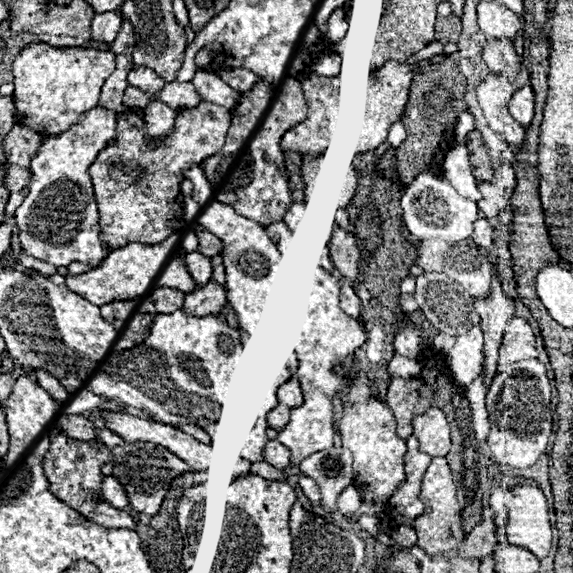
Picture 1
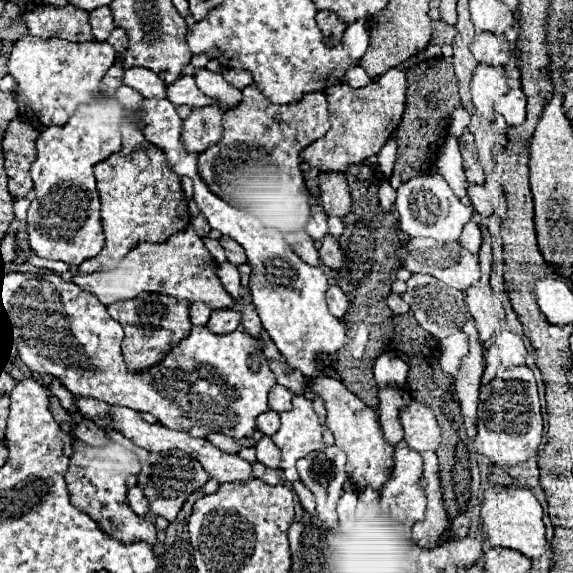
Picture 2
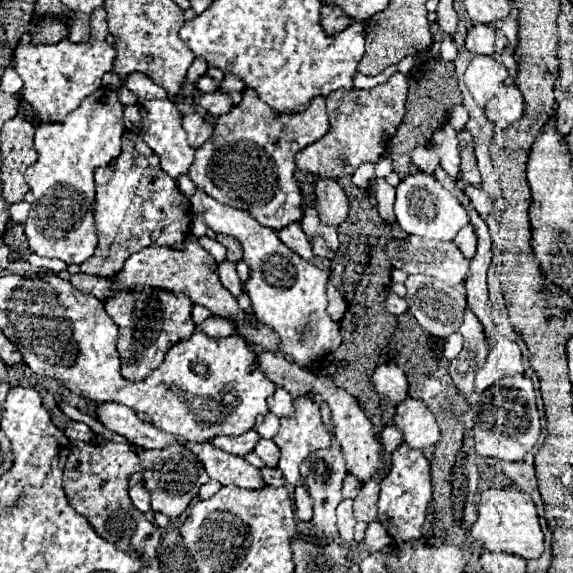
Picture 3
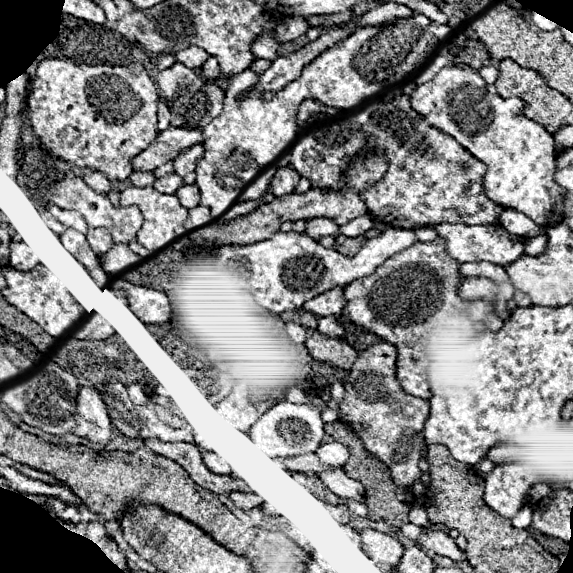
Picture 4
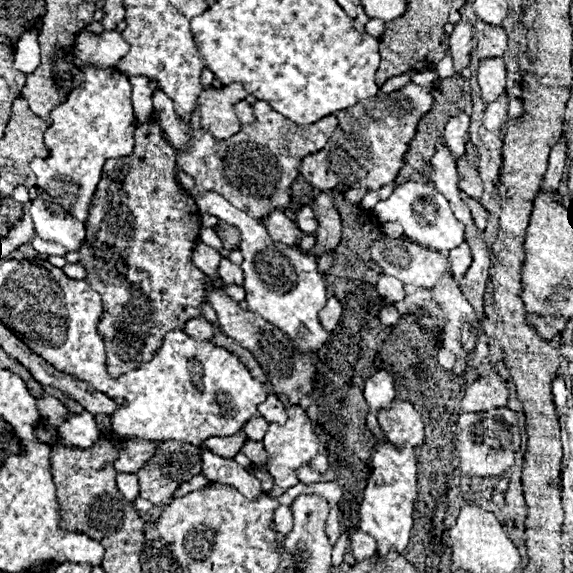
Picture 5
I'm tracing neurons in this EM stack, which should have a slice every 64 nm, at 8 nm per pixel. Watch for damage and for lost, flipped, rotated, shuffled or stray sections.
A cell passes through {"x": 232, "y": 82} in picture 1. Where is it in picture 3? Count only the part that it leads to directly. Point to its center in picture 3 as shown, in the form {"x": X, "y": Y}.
{"x": 231, "y": 83}

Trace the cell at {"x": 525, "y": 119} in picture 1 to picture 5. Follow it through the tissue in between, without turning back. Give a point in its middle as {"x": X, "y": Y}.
{"x": 495, "y": 115}

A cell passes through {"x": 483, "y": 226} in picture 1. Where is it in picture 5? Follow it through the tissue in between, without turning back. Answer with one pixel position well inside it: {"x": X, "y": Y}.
{"x": 460, "y": 259}

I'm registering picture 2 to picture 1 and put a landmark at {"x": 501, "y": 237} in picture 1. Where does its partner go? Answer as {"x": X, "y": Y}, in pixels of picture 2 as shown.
{"x": 496, "y": 238}

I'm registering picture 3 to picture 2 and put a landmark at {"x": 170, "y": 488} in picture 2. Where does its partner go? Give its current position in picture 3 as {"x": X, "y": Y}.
{"x": 170, "y": 488}

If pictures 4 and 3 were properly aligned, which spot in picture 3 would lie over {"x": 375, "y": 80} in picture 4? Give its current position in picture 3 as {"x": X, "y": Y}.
{"x": 71, "y": 334}

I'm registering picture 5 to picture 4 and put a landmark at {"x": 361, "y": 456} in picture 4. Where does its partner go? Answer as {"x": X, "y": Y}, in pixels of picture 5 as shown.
{"x": 418, "y": 141}

